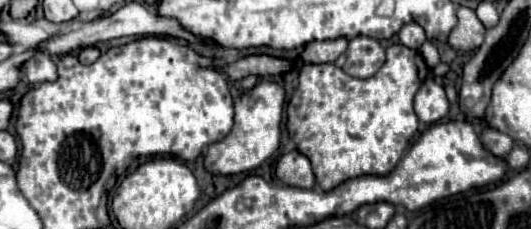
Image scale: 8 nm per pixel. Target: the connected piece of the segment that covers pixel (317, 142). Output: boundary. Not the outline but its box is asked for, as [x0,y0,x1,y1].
[287,44,429,190]

